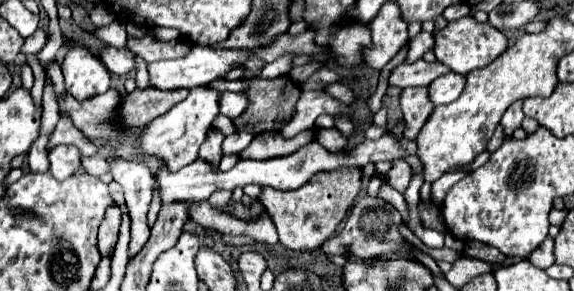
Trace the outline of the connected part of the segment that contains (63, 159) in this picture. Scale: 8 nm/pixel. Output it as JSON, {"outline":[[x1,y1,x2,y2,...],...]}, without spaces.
{"outline":[[70,144,54,146,50,150,48,158,50,158,50,172,58,180,72,176,74,170,80,166,80,152,76,146,70,146]]}

